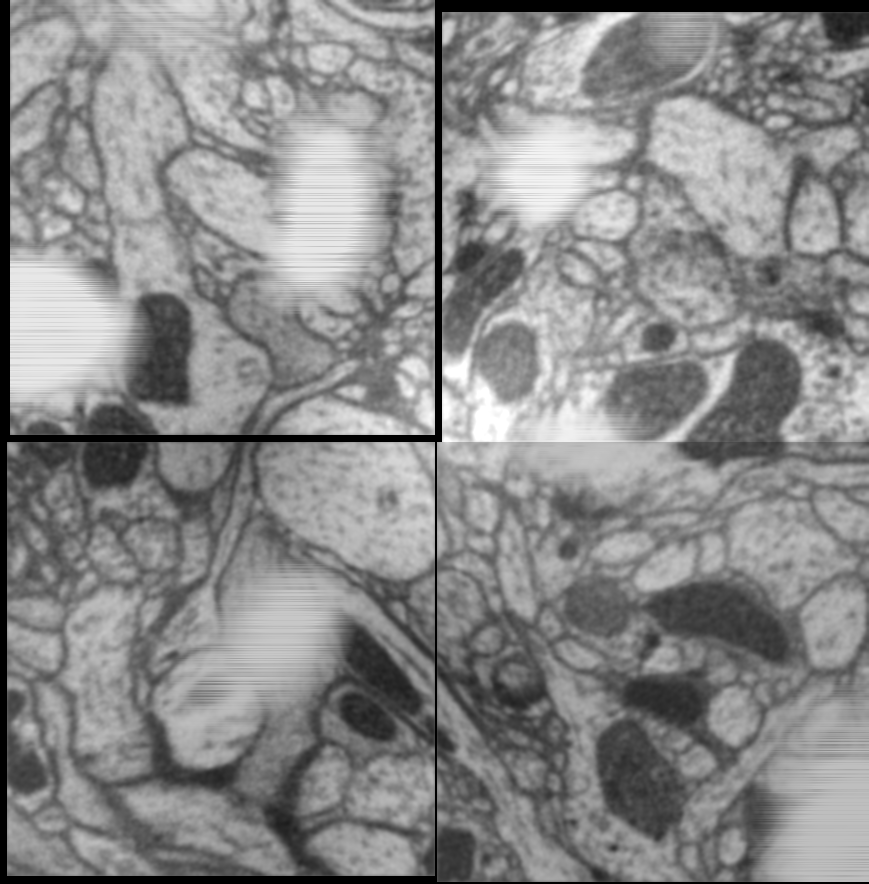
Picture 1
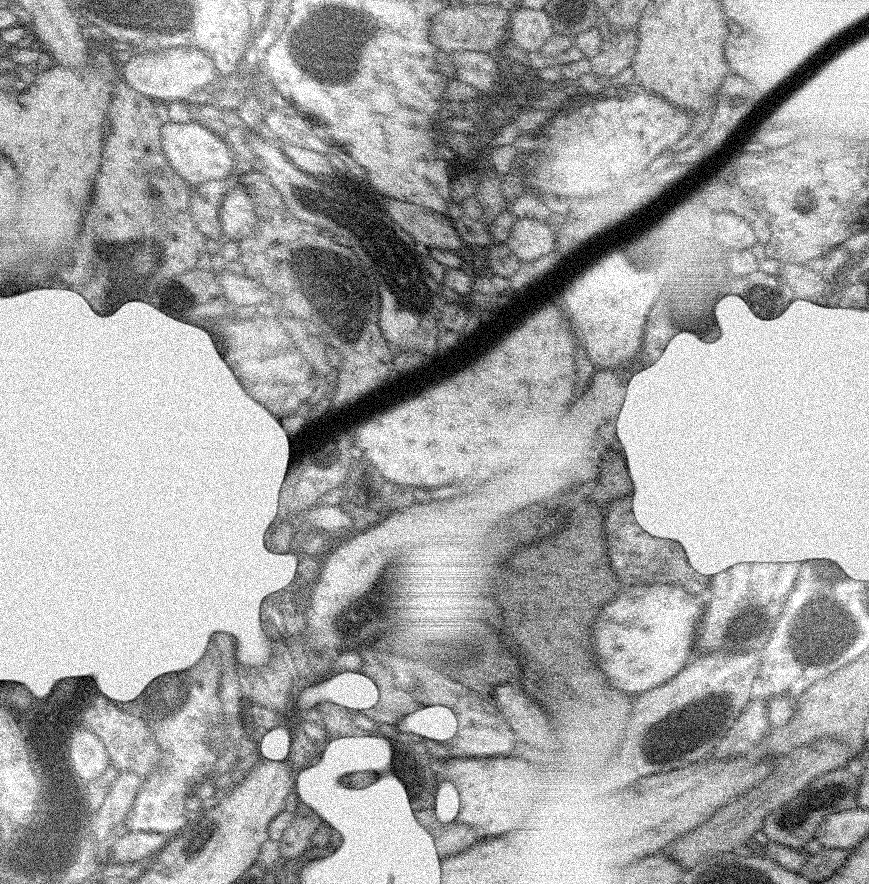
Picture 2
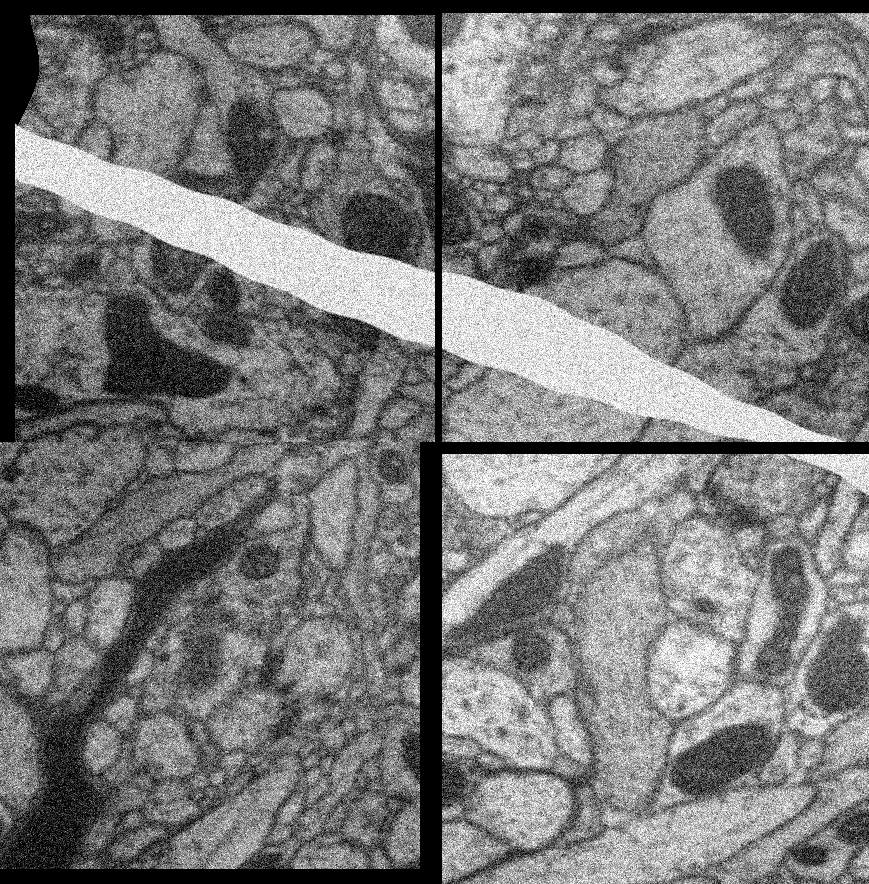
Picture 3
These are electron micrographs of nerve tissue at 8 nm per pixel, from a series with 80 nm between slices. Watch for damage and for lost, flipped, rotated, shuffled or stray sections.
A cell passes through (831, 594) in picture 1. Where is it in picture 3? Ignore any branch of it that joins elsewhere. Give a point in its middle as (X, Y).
(23, 598)

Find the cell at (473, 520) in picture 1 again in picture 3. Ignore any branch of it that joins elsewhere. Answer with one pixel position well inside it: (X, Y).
(401, 410)

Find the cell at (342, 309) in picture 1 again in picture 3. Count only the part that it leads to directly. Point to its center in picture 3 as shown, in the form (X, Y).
(587, 152)

